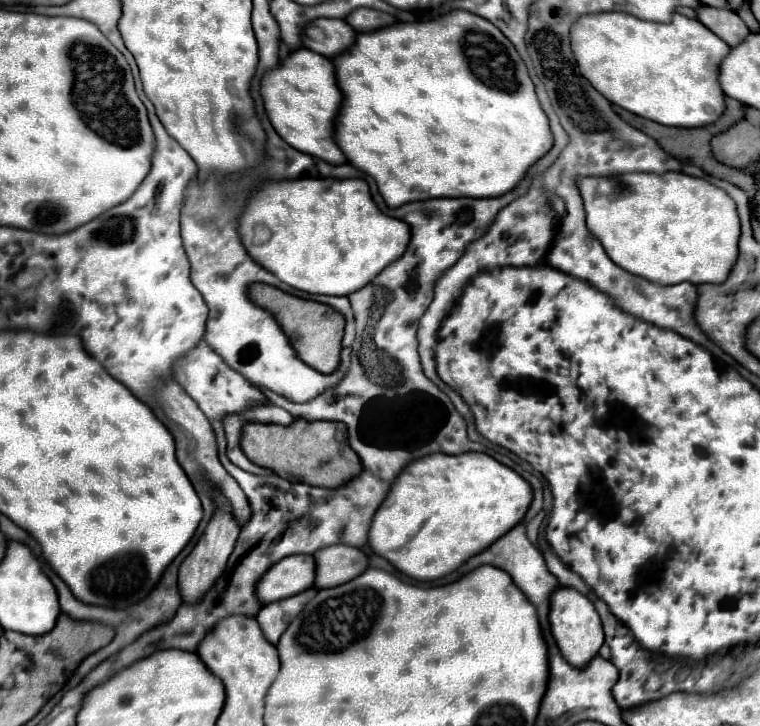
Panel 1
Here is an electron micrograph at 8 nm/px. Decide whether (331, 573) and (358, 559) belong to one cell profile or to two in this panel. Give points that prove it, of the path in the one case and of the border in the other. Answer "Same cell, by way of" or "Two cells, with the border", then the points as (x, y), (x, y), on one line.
Same cell, by way of (348, 570)

